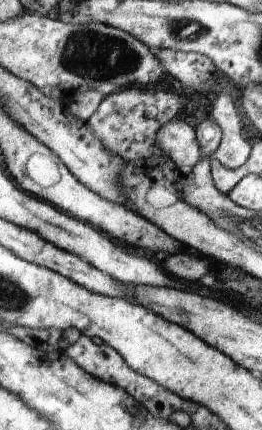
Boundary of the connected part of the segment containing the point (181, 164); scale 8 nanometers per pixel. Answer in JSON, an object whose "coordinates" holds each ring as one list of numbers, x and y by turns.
{"coordinates":[[173,119,164,124,156,134,156,141,165,157,170,158,182,171,194,168,203,159,197,130,185,121]]}

